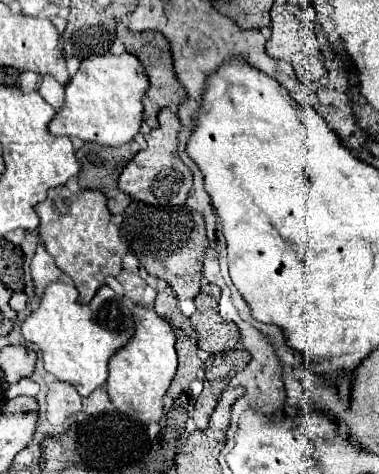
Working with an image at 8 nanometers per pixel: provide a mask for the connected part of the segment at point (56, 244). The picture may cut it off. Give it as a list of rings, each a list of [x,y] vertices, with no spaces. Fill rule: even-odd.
[[[56,186],[48,190],[44,202],[36,206],[40,216],[40,240],[48,254],[54,256],[58,268],[74,280],[80,296],[78,302],[86,304],[94,298],[96,290],[104,286],[106,276],[118,276],[122,270],[122,256],[128,252],[126,242],[120,238],[120,230],[110,220],[106,208],[106,196],[98,190],[80,190],[76,194]]]

